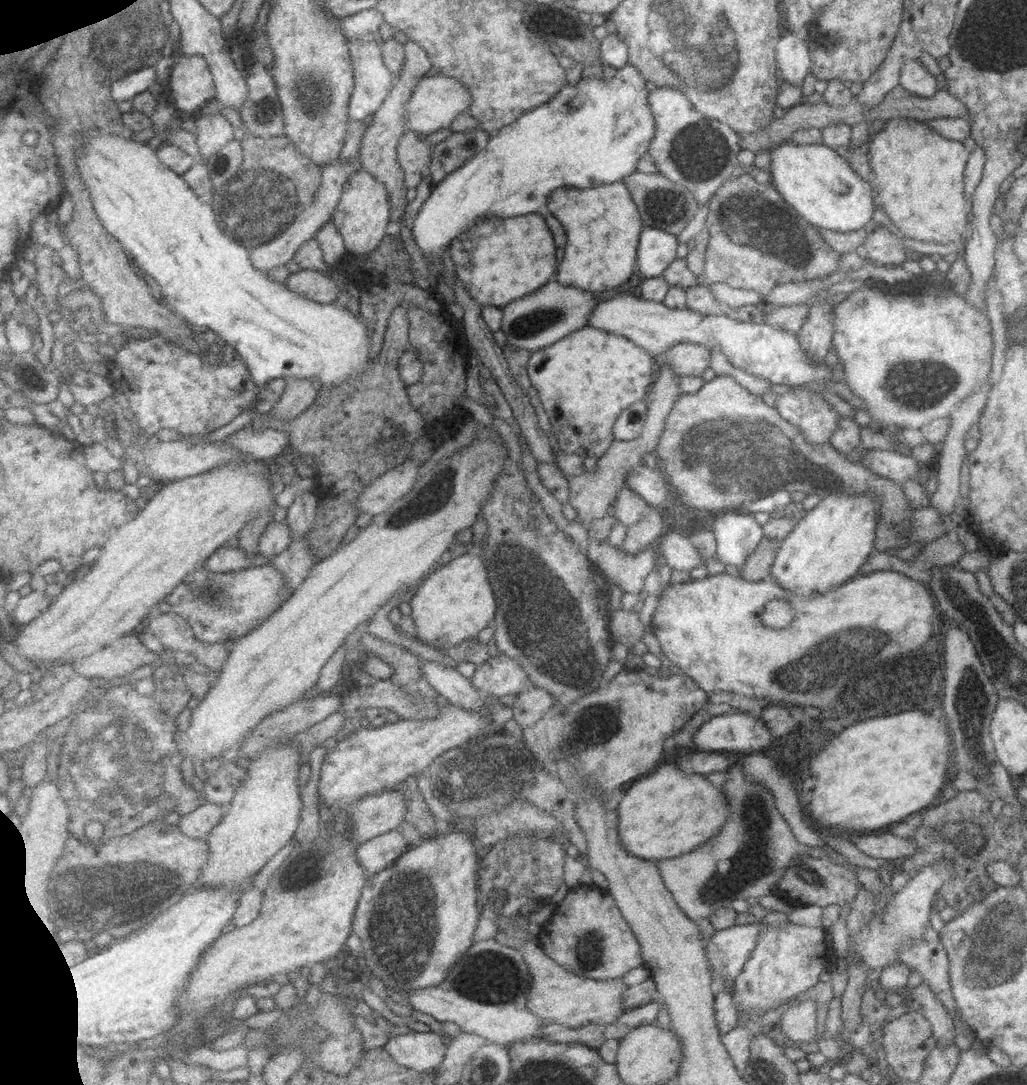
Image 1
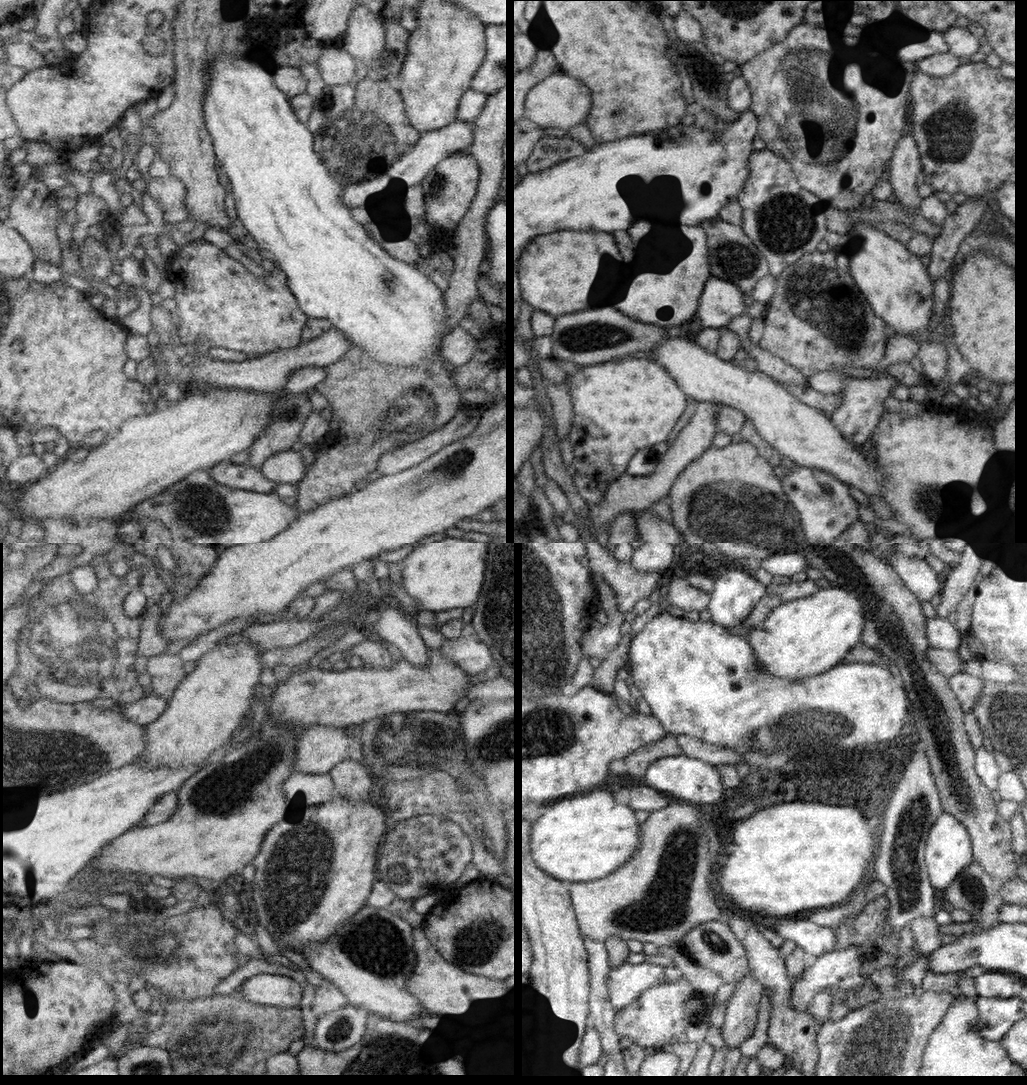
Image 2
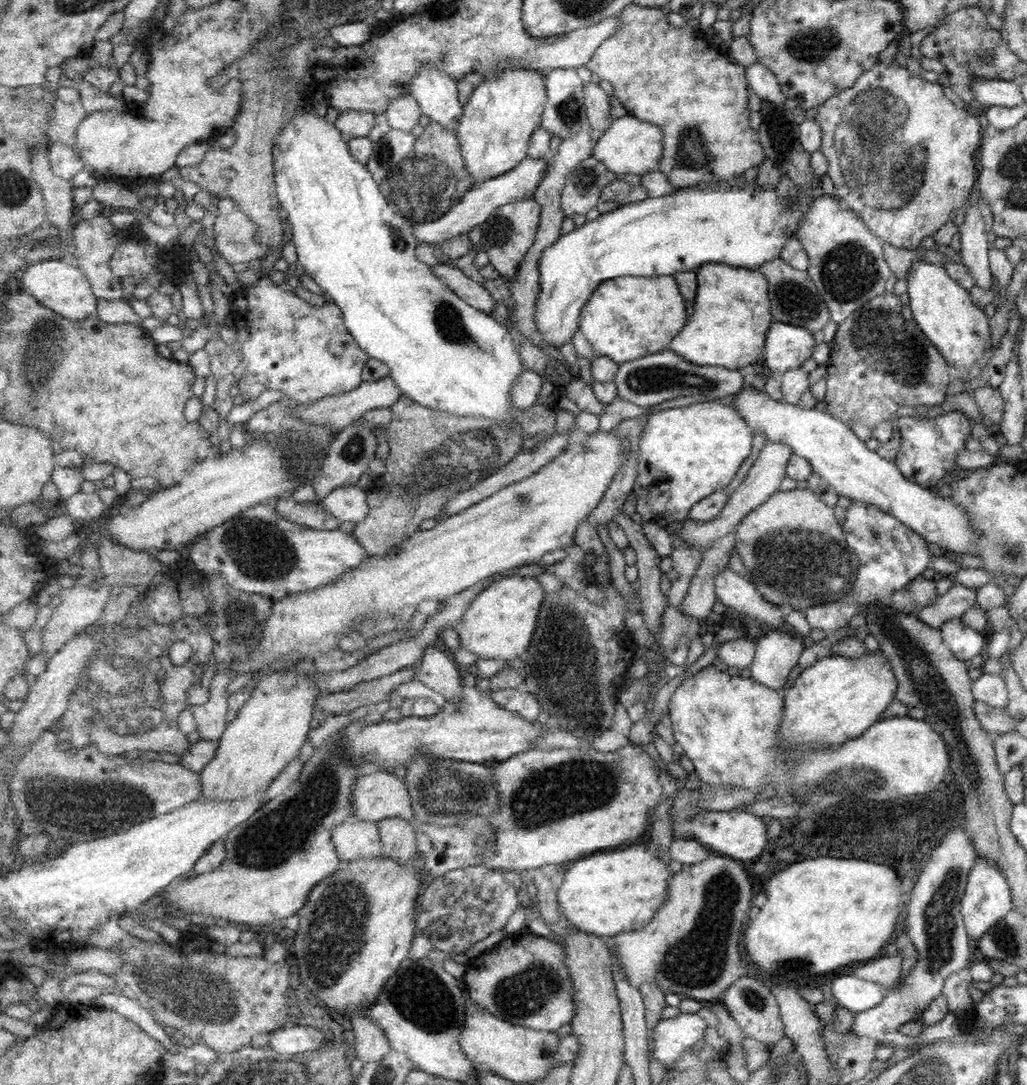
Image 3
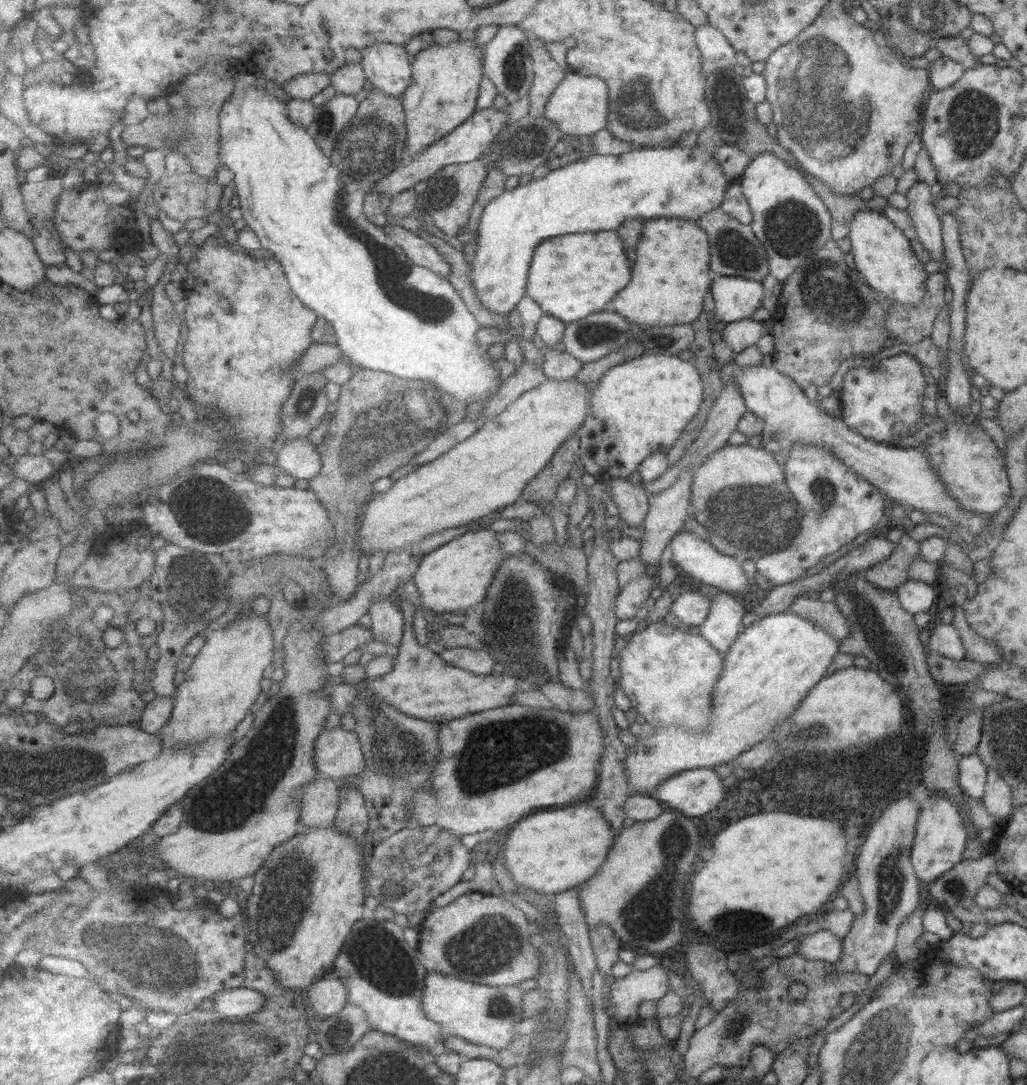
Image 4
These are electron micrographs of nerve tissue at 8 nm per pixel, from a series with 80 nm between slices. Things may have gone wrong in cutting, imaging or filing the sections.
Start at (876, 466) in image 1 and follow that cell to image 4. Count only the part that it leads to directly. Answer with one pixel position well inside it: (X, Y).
(915, 597)

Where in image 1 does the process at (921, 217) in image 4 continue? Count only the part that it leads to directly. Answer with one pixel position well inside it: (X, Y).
(792, 58)

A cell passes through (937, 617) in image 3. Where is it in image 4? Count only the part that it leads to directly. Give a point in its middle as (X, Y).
(891, 574)

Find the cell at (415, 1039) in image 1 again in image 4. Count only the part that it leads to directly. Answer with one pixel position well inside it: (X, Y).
(240, 1003)

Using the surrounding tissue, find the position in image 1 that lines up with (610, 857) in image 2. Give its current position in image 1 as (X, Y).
(689, 828)

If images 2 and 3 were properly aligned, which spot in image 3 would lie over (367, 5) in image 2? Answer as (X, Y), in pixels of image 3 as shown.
(432, 46)

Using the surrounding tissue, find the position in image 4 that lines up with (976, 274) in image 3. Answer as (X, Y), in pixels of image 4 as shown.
(922, 226)

